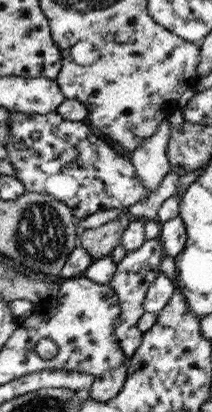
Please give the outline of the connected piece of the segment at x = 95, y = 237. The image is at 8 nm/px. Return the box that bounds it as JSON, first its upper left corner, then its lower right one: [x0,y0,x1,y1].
[79,212,133,260]

